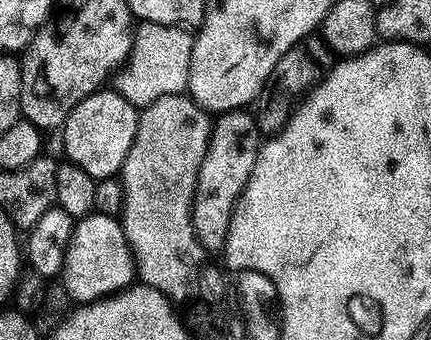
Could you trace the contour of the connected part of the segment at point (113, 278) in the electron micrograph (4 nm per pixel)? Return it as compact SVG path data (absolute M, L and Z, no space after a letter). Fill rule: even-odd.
M94 212L76 219L71 244L67 246L67 256L59 275L59 282L65 285L74 303L98 302L100 298L128 290L136 278L137 261L133 258L133 249L117 218Z

